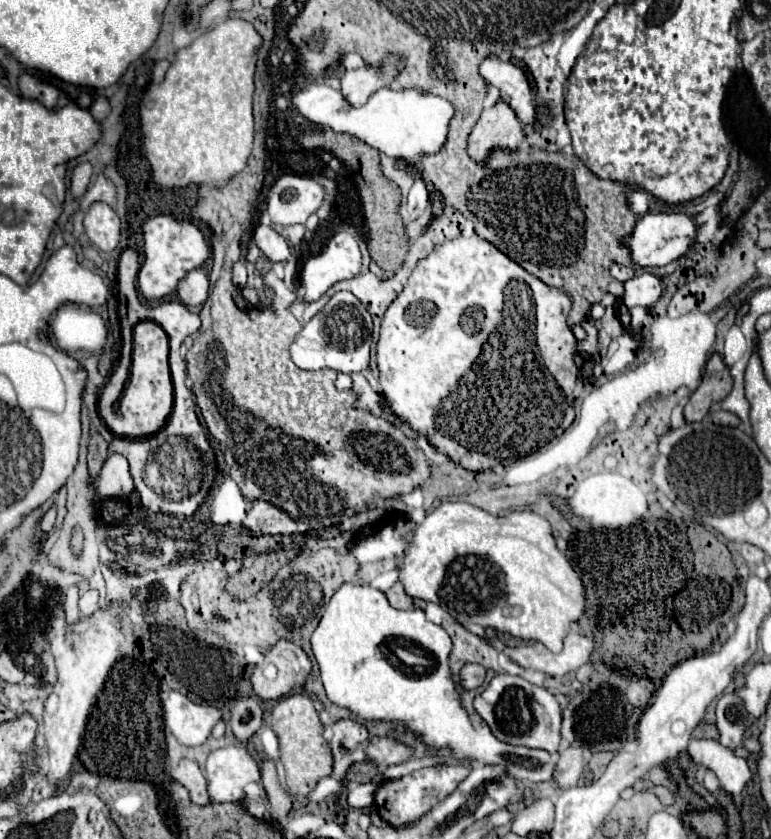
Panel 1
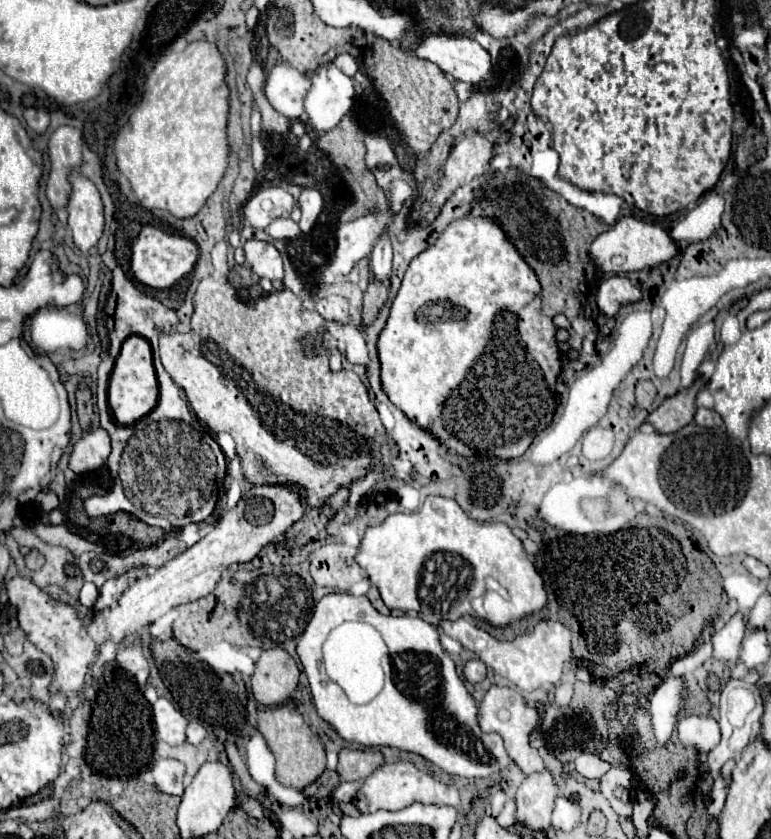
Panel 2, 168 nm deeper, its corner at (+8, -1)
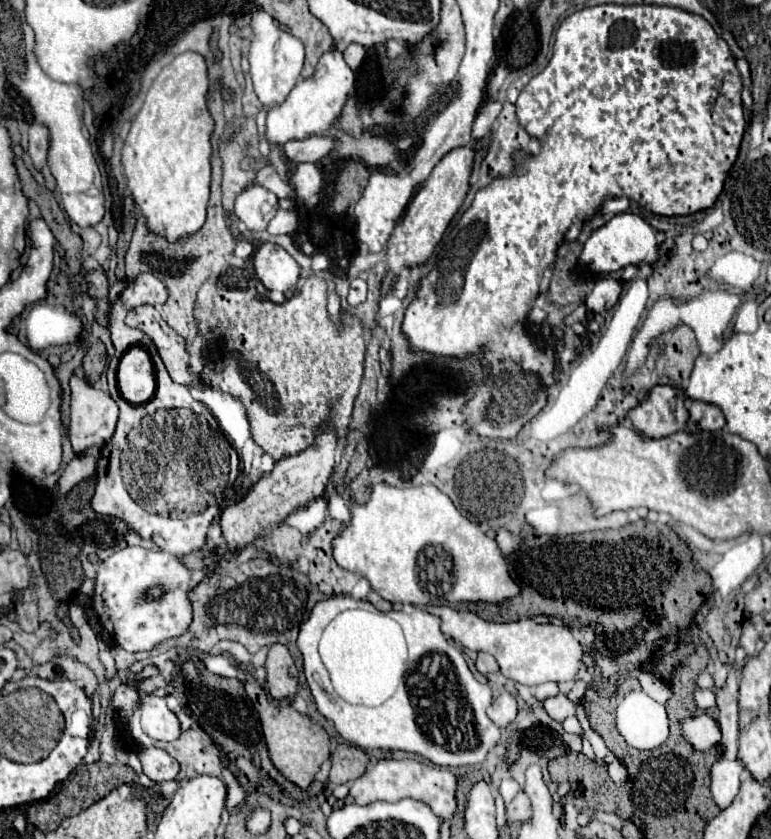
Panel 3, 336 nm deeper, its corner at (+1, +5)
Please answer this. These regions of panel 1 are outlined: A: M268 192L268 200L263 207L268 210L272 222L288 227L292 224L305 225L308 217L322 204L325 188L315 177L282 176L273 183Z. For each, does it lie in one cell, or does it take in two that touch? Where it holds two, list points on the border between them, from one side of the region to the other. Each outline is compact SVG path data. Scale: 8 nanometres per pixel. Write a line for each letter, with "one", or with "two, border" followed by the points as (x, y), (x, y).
A: one

